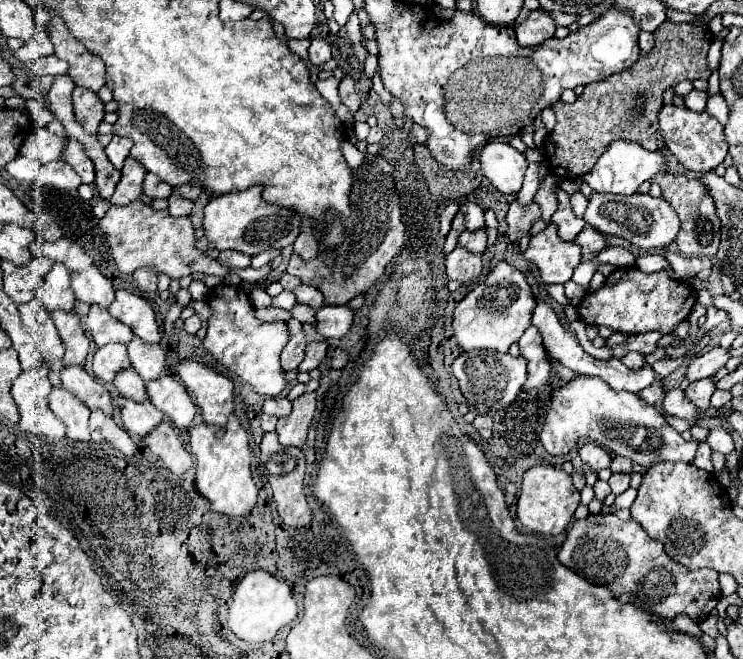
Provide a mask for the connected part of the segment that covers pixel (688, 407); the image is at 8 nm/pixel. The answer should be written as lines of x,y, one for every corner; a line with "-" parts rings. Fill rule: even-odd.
672,388
672,390
666,390
664,392
664,398
662,398
662,408
666,414
674,414
674,416
680,416
680,418
686,418
690,422
696,422
698,418
702,416
716,416
718,410
716,408
708,408
704,412
700,412
694,404
688,402
688,398
684,396
684,392
680,388

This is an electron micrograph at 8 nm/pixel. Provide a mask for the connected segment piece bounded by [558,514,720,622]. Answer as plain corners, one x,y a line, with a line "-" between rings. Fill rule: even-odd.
590,514
578,520
574,528
568,530
558,560
590,584
608,586
616,598
622,594
638,594
654,614
668,620
676,614
688,614
696,622
704,620
720,600
718,574
714,570
686,570
668,558
662,544
648,538
640,524
634,520
624,522
614,514

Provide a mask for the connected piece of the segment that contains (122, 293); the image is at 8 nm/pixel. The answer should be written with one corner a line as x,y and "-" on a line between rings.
118,290
116,300
110,304
108,312
122,324
130,326
132,332
138,338
142,338
144,342
160,344
162,336
160,336
160,328
156,324
156,316
144,298
132,294
132,292
126,292
126,290

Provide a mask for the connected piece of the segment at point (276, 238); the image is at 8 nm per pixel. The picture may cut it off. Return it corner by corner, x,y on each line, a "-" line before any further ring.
252,186
242,192
210,198
204,208
204,236
216,250
236,250
248,256
256,256
268,250
282,250
296,240
300,234
302,218
296,212
264,202
260,194
262,186

